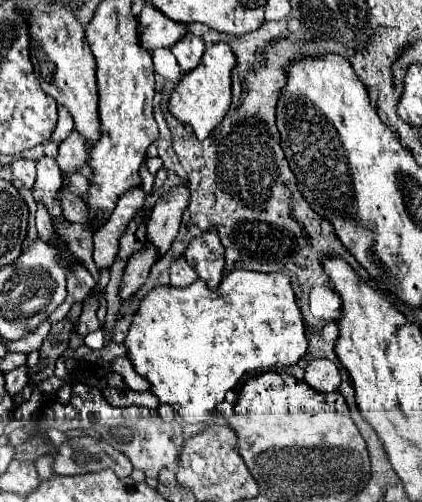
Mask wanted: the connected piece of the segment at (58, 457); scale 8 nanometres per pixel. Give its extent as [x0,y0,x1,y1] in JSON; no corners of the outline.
[53,436,133,478]

